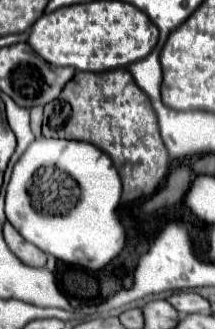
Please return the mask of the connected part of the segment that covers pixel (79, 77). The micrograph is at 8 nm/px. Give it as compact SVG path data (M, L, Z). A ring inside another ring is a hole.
M128 69L76 73L60 97L44 107L42 135L88 141L108 153L122 177L124 201L152 195L168 173L168 149L162 143L156 113Z

